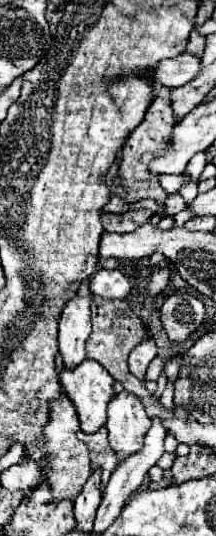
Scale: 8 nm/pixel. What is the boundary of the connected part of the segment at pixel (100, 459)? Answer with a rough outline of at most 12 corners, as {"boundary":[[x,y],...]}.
{"boundary":[[107,429],[77,437],[89,449],[91,471],[101,469],[101,489],[117,467]]}

